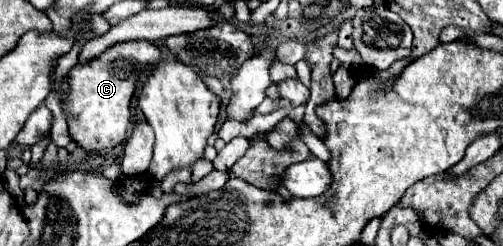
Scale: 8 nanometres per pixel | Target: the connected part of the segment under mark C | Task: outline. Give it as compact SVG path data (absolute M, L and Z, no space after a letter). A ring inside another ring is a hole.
M128 40L114 44L104 50L96 60L76 64L68 72L68 98L64 104L64 112L68 116L68 132L70 140L74 140L86 152L94 150L112 150L122 144L130 114L130 100L136 88L138 72L142 66L152 66L162 56L160 48L146 40Z

